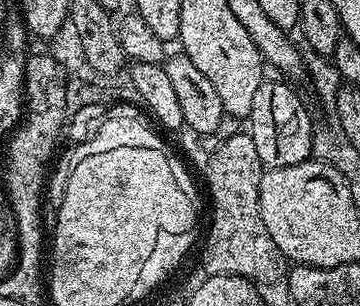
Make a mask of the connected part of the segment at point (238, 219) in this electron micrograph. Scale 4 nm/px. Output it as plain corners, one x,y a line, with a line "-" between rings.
247,131
236,132
228,136
212,152
208,165
204,168
204,180
208,183
206,196
212,199
212,225
208,228
208,241
204,244
205,277
227,274
241,276
251,280
257,286
276,284
285,279
290,267
290,261
274,246
274,238
270,238
270,230
260,217
260,183
265,174
265,166
258,158
258,150
254,146
254,138

